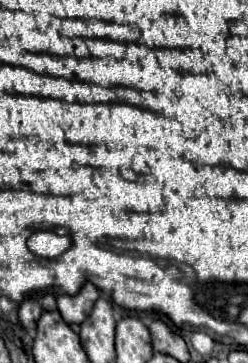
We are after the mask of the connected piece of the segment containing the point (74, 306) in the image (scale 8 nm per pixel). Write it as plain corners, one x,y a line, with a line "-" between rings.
87,281
77,295
59,295
57,307
67,323
83,323
85,317
89,317
97,297
99,297
99,289
91,281

